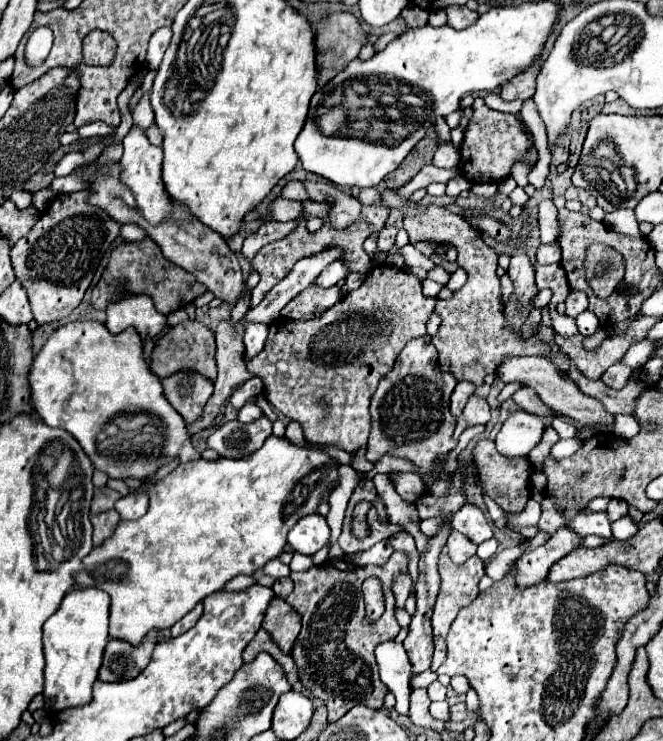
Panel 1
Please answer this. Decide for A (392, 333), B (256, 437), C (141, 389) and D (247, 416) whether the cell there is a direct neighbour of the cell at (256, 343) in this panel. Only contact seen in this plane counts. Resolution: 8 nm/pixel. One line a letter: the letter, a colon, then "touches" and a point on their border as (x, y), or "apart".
A: touches (263, 344)
B: apart
C: apart
D: apart

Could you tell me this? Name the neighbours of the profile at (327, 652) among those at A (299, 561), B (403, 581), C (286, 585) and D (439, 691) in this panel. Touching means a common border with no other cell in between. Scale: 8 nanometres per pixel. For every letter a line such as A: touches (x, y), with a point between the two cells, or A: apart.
A: touches (302, 571)
B: touches (391, 585)
C: touches (292, 587)
D: apart

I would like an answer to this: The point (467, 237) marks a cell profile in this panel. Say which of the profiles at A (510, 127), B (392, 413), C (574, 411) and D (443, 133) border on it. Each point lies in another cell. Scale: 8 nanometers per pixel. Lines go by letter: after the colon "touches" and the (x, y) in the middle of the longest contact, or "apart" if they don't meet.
A: apart
B: touches (439, 364)
C: touches (519, 356)
D: apart

